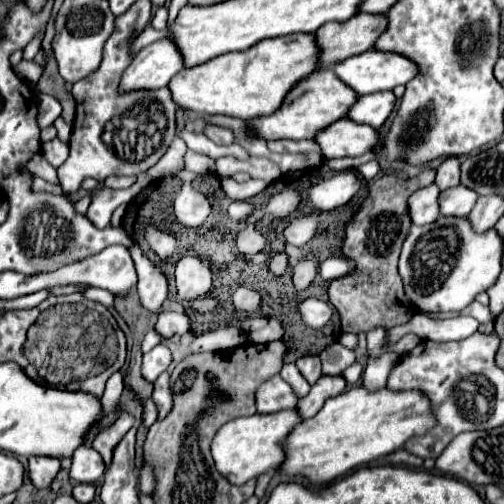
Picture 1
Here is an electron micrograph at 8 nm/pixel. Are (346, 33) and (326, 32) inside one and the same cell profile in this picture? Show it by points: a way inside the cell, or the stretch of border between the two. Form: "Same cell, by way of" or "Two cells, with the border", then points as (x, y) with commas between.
Same cell, by way of (334, 41)

